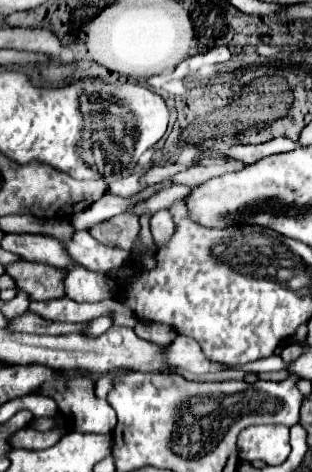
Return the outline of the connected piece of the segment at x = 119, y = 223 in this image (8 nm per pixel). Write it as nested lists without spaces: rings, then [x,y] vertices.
[[[126,213],[94,225],[92,229],[88,229],[88,233],[94,235],[94,239],[98,239],[102,245],[122,247],[124,251],[130,251],[140,233],[140,223],[136,215]]]

